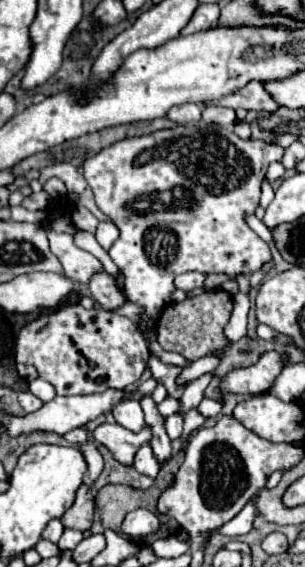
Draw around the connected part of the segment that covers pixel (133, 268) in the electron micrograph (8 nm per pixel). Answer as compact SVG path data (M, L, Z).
M189 123L189 125L177 125L171 129L161 129L149 135L141 135L141 137L125 137L105 149L101 149L95 157L89 157L83 163L83 177L89 183L93 195L95 195L95 203L99 205L99 209L121 229L119 239L113 243L113 247L109 249L111 259L115 261L115 265L123 271L125 275L125 297L129 303L133 305L141 305L145 313L139 313L139 319L143 323L157 319L157 305L165 305L171 299L171 291L175 291L173 279L175 273L173 271L191 271L191 267L229 267L229 275L237 277L237 275L245 275L245 273L253 273L257 271L265 261L271 259L269 253L269 245L247 225L247 217L255 213L257 205L259 205L259 193L261 193L261 183L265 179L267 167L273 161L281 161L285 149L277 143L265 143L261 139L241 139L237 137L231 129L225 129L221 125L213 125L213 123Z

